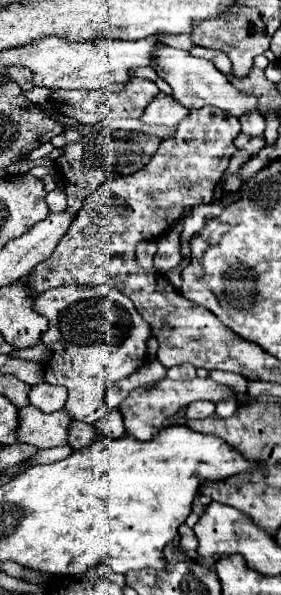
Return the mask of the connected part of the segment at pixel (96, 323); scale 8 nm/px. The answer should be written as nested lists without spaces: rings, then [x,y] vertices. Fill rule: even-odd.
[[[111,284],[105,286],[65,286],[51,288],[35,300],[35,310],[49,318],[49,330],[41,342],[53,350],[45,382],[65,386],[69,396],[65,410],[87,424],[103,418],[109,408],[103,400],[105,390],[117,378],[125,378],[139,370],[147,360],[149,324],[137,312],[133,300]],[[119,306],[119,308],[99,308]]]

